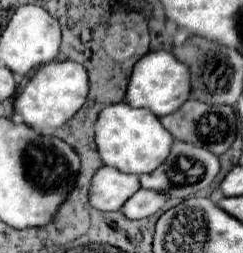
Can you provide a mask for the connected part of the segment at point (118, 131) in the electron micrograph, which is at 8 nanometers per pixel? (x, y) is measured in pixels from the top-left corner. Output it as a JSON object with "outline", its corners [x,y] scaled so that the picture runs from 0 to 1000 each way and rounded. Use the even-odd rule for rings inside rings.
{"outline":[[[469,407],[428,423],[403,447],[387,494],[387,565],[420,644],[502,684],[626,684],[650,652],[667,652],[667,636],[683,636],[683,605],[700,605],[708,557],[716,549],[700,526],[683,526],[683,510],[667,510],[667,486],[634,447],[609,431],[551,431],[527,407]]]}

